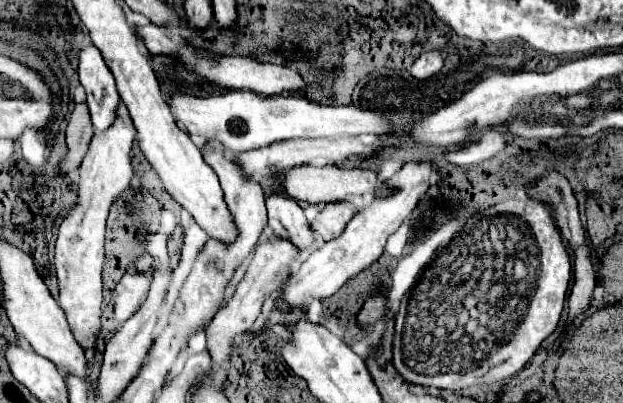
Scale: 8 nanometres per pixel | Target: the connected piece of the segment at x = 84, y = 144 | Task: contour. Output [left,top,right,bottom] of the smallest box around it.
[57,103,93,175]

